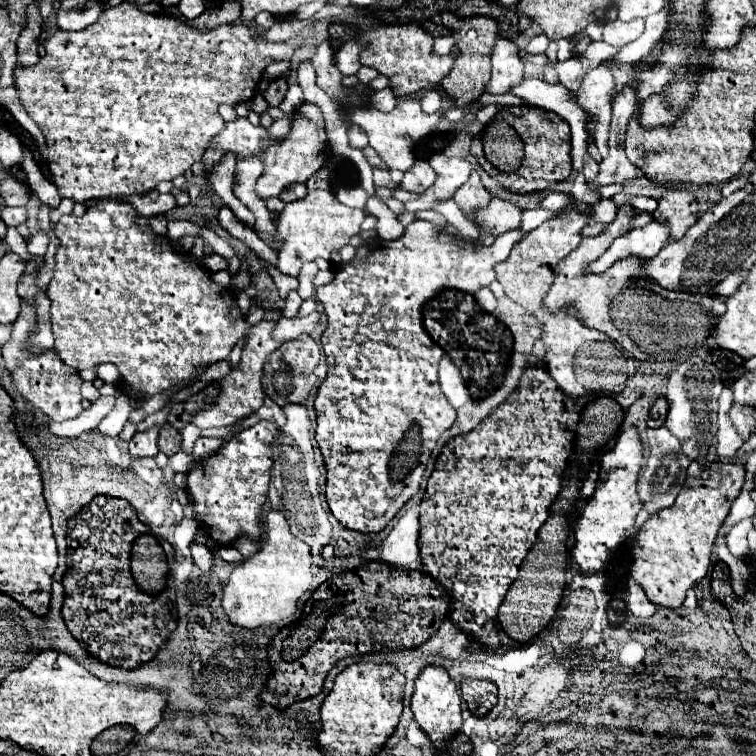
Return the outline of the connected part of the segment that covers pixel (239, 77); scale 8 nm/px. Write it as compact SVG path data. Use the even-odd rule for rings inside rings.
M123 1L115 7L105 9L93 25L89 25L81 31L57 31L55 35L51 35L47 39L45 51L47 51L47 55L41 57L37 65L25 67L25 71L19 67L15 69L15 83L17 83L19 99L21 99L27 115L37 123L37 127L41 129L41 133L45 137L45 143L49 149L47 165L49 165L49 171L53 175L53 183L55 183L59 195L61 197L73 197L77 203L87 203L87 201L97 199L97 197L145 195L145 193L153 191L159 181L165 181L165 179L171 181L177 175L183 175L185 171L191 169L193 163L201 161L201 157L209 149L213 137L225 127L225 121L219 115L219 105L221 103L237 105L237 103L251 101L255 91L257 91L257 83L259 83L261 75L265 73L265 69L271 63L293 59L293 47L289 43L267 41L263 37L263 31L255 29L253 25L233 23L233 25L219 25L211 31L199 31L193 27L187 27L185 23L181 23L179 19L173 19L169 15L147 15L147 13L139 11L135 5L131 5L129 1Z

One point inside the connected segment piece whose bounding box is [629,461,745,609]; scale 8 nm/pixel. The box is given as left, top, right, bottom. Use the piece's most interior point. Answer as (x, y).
(671, 552)

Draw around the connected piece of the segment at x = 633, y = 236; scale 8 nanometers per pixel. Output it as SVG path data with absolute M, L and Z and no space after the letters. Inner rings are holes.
M651 221L641 229L633 229L621 237L617 237L611 247L593 263L585 267L587 273L603 273L607 271L615 261L627 259L627 257L639 257L639 259L651 259L655 257L665 245L669 243L669 229L661 225L659 221Z

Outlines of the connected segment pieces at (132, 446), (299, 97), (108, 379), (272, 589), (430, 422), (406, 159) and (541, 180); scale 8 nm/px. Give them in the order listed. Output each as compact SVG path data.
M153 427L143 433L135 433L135 437L129 441L129 453L131 457L155 457L159 453L157 449L157 433L159 429Z
M291 83L291 93L285 95L285 99L281 103L281 109L285 113L295 113L301 103L303 103L303 91L301 91L301 87L297 83Z
M111 363L99 365L95 373L97 373L97 377L99 377L103 383L117 383L117 381L119 381L119 371L117 371L117 367L111 365Z
M269 511L267 515L267 537L261 549L243 563L237 563L229 583L223 589L223 609L229 623L243 629L257 629L275 625L297 611L299 599L313 585L313 565L309 547L289 533L289 525L283 513Z
M413 221L395 241L363 245L351 263L341 265L329 285L317 289L317 299L329 317L329 325L321 335L329 375L315 399L315 439L327 467L327 503L343 527L359 533L379 533L385 529L399 509L419 491L419 481L437 439L457 419L455 409L449 407L449 401L439 389L437 365L443 351L423 325L425 303L445 289L473 295L481 287L491 285L495 279L493 267L509 257L521 235L523 231L517 229L497 237L495 245L483 247L455 239L427 221Z
M405 97L397 103L397 107L391 113L381 113L371 105L361 105L353 113L347 115L349 123L359 125L367 135L369 135L369 145L379 153L379 157L389 165L389 169L399 169L407 171L415 163L413 155L413 145L423 139L431 129L439 123L441 113L427 115L421 111L421 101L413 97Z
M503 107L499 111L499 119L511 125L517 131L517 137L525 145L525 155L523 163L517 171L513 173L503 173L499 169L493 169L489 163L481 163L481 167L505 189L511 193L535 193L535 191L545 191L551 183L565 181L571 173L571 133L569 133L569 123L557 117L551 111L543 111L539 107Z

